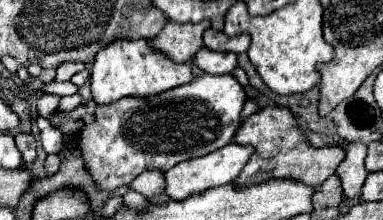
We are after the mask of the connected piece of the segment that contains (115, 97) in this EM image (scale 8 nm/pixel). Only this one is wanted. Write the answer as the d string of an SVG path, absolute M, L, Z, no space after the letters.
M119 39L99 51L91 67L91 95L95 103L115 103L123 97L151 97L185 85L193 79L189 63L175 63L163 53L153 51L147 39Z

